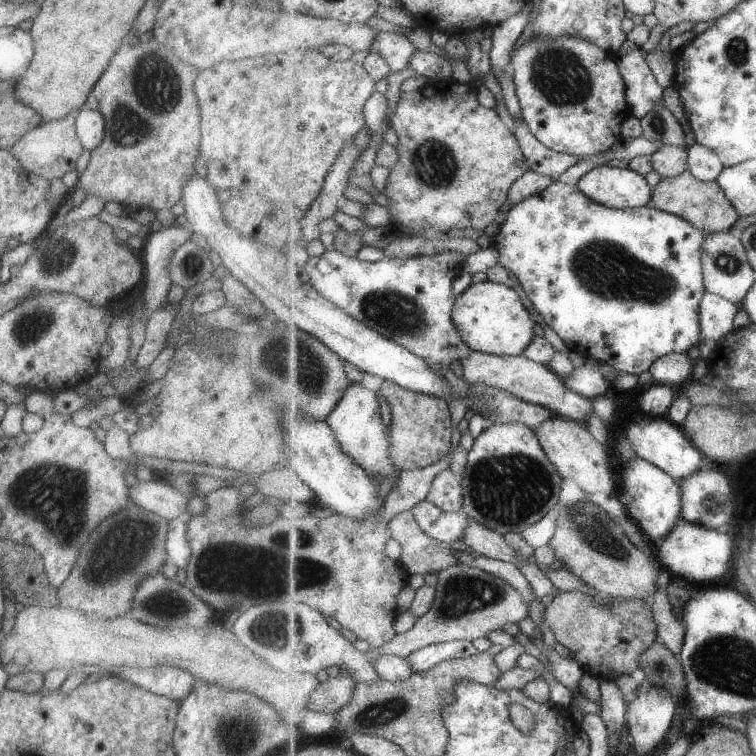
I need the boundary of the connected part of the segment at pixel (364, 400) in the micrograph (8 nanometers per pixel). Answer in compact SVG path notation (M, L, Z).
M353 382L347 388L341 402L337 404L335 410L327 416L331 428L335 430L335 434L339 438L339 442L343 446L343 450L355 459L357 464L361 464L371 475L391 482L391 489L397 486L399 476L401 474L399 468L395 466L393 458L391 458L391 433L390 427L385 426L383 414L381 414L381 404L377 400L377 394L365 388L359 382Z

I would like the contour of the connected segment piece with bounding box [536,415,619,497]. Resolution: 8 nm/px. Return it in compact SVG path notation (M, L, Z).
M554 415L539 424L536 432L543 445L543 450L548 453L551 462L557 466L563 478L576 481L587 496L595 492L612 496L615 492L615 485L619 483L619 474L613 471L607 450L593 436L585 423Z

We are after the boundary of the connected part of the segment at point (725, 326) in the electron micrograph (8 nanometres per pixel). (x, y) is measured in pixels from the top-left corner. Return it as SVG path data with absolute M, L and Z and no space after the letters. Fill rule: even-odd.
M707 292L701 307L702 338L719 341L733 332L735 318L742 306L723 298L721 295Z

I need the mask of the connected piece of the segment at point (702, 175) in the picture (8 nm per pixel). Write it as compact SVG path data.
M695 143L688 147L688 169L695 178L703 182L713 182L726 169L719 153L713 152L710 148Z

